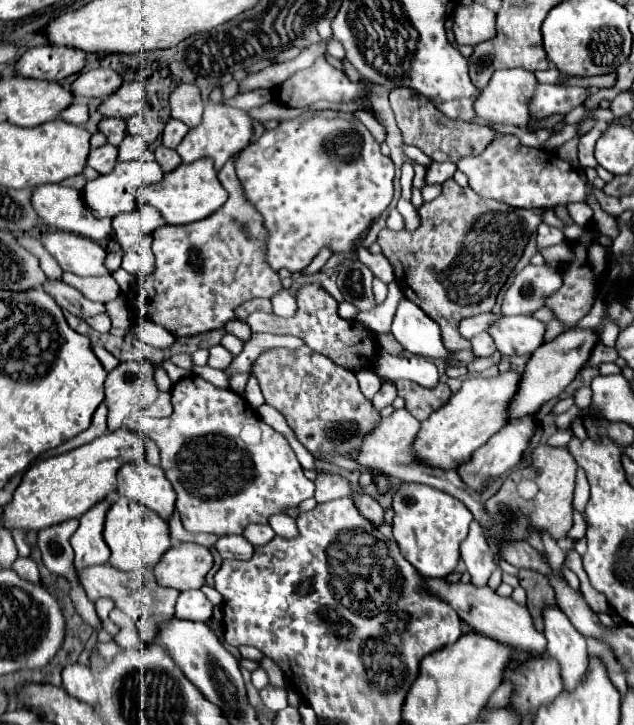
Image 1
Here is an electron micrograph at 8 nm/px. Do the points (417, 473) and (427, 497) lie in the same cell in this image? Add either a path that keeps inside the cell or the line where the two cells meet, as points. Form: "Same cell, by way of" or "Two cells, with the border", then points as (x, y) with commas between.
Two cells, with the border (402, 482), (429, 485), (437, 490), (453, 495), (456, 499), (464, 502), (464, 505), (472, 511), (474, 520)

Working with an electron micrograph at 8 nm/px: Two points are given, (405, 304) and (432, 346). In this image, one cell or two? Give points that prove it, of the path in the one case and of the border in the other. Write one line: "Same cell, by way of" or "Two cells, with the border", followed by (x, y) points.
Same cell, by way of (426, 341)

